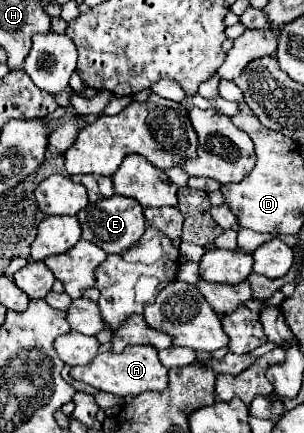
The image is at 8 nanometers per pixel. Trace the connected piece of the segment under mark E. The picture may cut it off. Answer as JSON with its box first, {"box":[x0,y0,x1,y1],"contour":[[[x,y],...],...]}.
{"box":[77,194,145,254],"contour":[[[113,194],[111,198],[103,198],[95,204],[87,204],[87,208],[77,214],[77,218],[83,228],[83,240],[99,244],[107,254],[119,254],[131,248],[141,240],[145,232],[145,216],[141,204],[117,194]]]}

